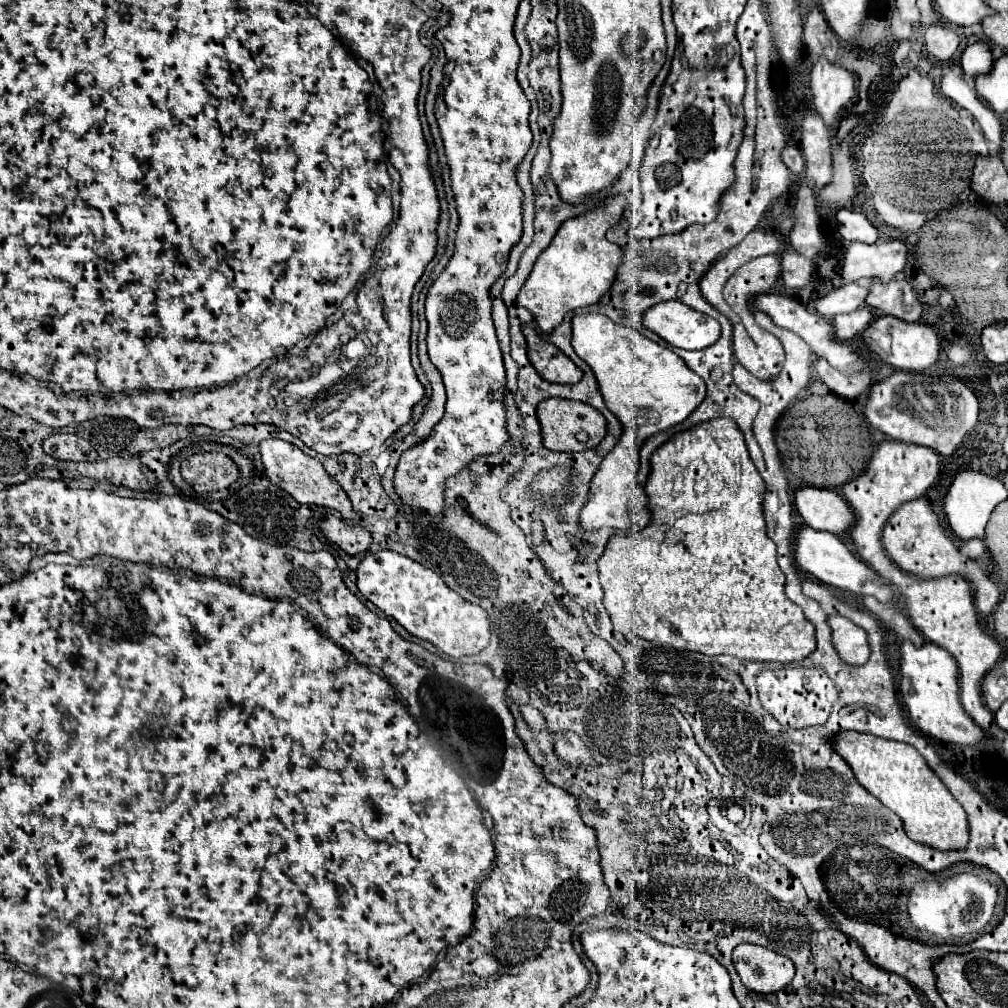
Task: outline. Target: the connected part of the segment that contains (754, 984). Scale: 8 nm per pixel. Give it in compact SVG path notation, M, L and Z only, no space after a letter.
M738 944L732 952L732 962L736 966L742 984L754 992L772 994L788 986L794 978L794 964L790 958L768 950L764 946L748 944L748 960L744 960L744 944Z

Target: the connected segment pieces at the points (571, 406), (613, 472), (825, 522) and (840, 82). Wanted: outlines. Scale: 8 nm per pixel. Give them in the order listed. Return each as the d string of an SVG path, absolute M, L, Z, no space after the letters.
M548 398L542 404L538 404L536 416L542 426L542 442L548 450L584 452L584 450L596 448L606 434L606 418L598 410L594 410L590 404L584 404L584 402Z
M596 312L572 318L572 346L592 368L608 410L616 414L624 426L618 444L602 460L592 478L592 494L580 512L580 524L584 530L596 530L602 526L628 530L632 516L628 512L626 488L636 482L638 452L642 444L650 436L684 422L706 398L706 386L678 354Z
M806 486L794 494L794 506L804 522L814 530L844 536L854 526L854 512L832 490Z
M818 58L810 72L810 90L812 108L828 128L834 128L842 118L844 108L856 96L856 82L842 66L830 64L826 58Z

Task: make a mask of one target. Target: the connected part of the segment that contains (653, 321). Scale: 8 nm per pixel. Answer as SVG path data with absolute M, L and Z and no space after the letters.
M678 300L660 302L660 304L652 306L650 310L644 312L642 324L648 330L656 332L670 346L684 348L684 350L704 350L704 348L712 346L714 342L718 342L718 338L720 338L720 324L714 318L710 318L710 316L706 316L702 312L696 312L696 310L688 308L686 304L682 304Z

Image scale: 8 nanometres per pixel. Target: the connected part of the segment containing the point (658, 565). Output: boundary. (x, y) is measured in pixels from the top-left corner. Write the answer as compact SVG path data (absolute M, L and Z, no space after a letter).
M714 418L702 424L696 424L680 434L674 434L664 446L660 446L652 458L650 458L652 470L648 476L648 482L644 486L648 494L648 508L652 510L652 522L642 530L628 536L612 536L602 558L598 560L598 578L604 590L604 606L612 618L614 630L622 634L636 634L644 640L656 640L662 644L668 644L676 650L694 650L702 652L706 656L734 656L742 660L758 660L758 662L798 662L804 660L808 654L814 652L816 638L814 638L814 626L810 620L806 620L802 608L794 602L790 602L784 594L784 574L776 564L776 546L766 534L766 522L764 522L764 510L762 510L762 498L766 494L766 484L762 476L758 474L754 462L748 456L744 436L730 418Z

